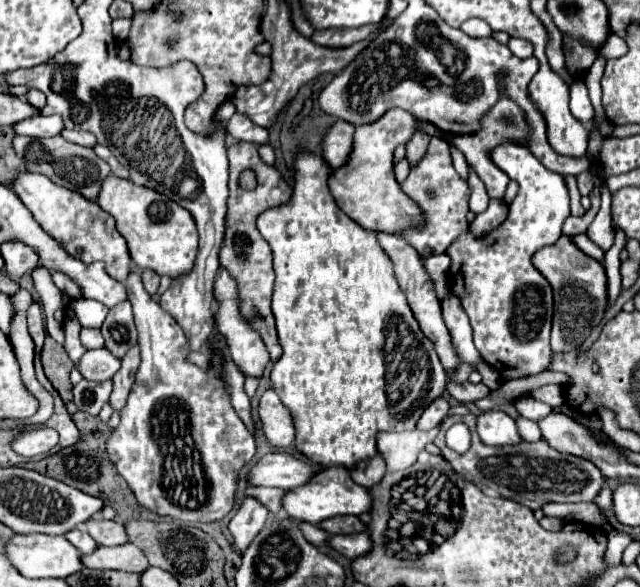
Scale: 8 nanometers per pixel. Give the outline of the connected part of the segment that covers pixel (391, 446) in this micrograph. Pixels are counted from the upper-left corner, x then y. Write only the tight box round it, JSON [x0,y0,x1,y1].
[376,429,438,471]

